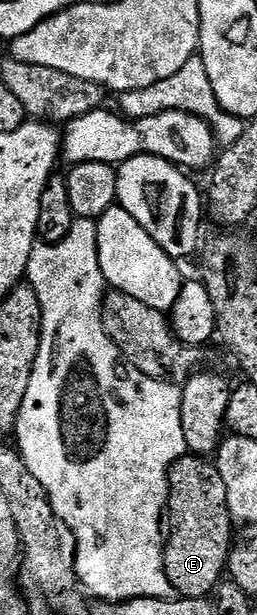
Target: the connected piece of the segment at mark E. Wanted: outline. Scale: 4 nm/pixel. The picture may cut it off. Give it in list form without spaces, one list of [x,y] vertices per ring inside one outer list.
[[[184,455],[179,461],[171,464],[171,470],[167,472],[167,507],[165,510],[165,544],[163,546],[163,566],[165,567],[165,575],[169,579],[169,583],[175,588],[176,594],[181,597],[206,597],[210,598],[214,594],[215,588],[219,582],[224,580],[227,572],[227,560],[231,554],[231,546],[233,544],[233,536],[231,537],[231,529],[233,530],[233,522],[231,520],[231,512],[227,506],[227,492],[225,491],[225,479],[221,479],[221,471],[218,464],[214,460],[206,457],[196,457],[194,455]]]

